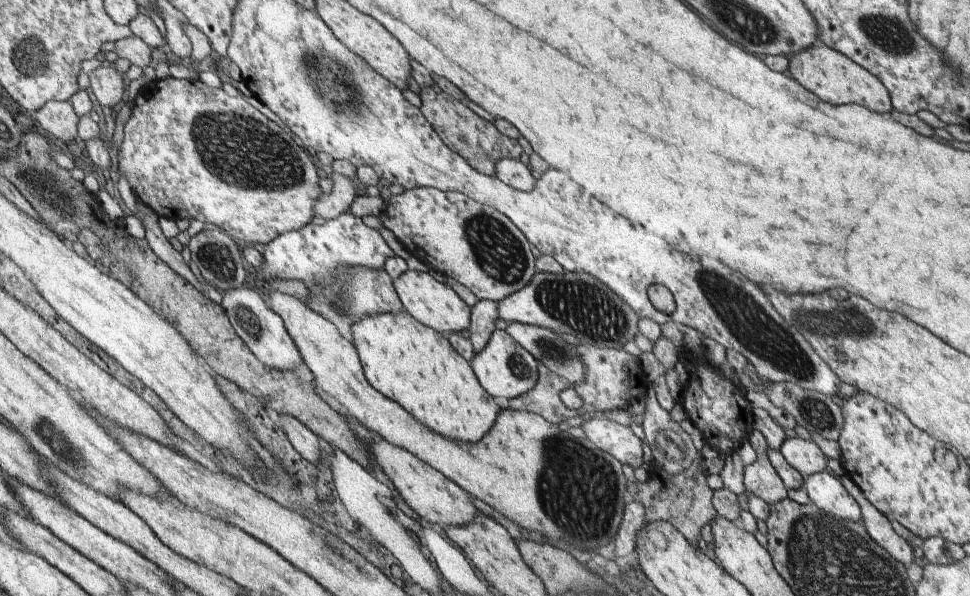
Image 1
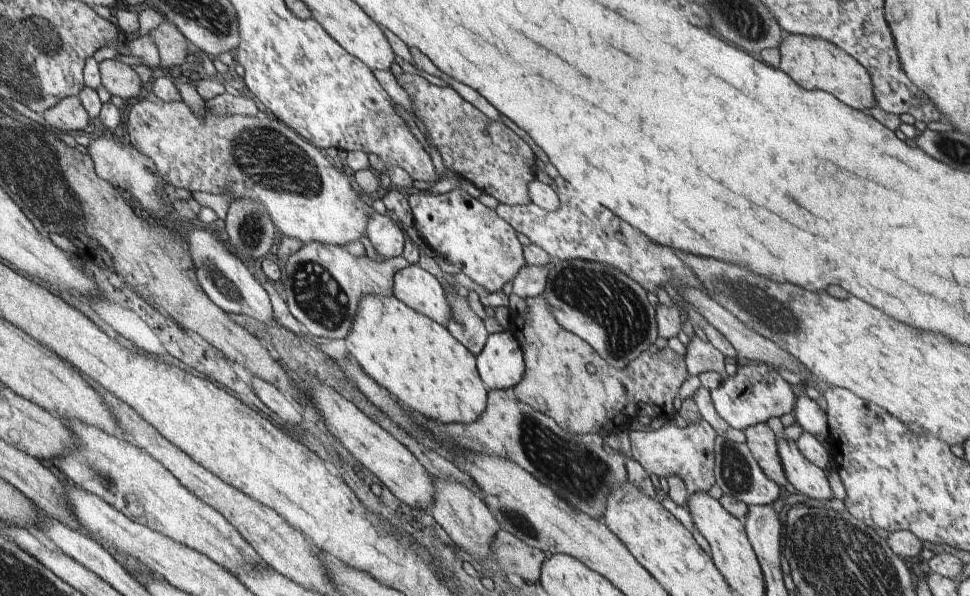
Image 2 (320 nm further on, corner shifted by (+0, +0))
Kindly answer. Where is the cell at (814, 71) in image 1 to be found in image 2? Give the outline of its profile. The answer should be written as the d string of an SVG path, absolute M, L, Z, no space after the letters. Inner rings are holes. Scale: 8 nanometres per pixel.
M789 34L777 46L781 59L779 69L798 86L820 89L833 94L839 101L852 108L865 111L876 106L873 84L867 70L845 50L820 37Z

